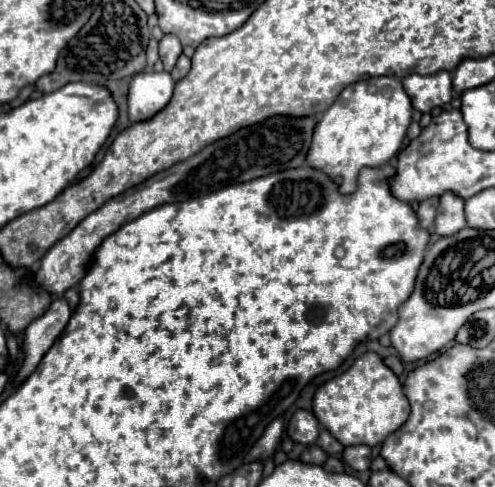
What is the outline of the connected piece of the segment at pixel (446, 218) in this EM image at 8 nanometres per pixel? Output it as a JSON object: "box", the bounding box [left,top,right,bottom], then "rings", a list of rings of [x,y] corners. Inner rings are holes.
{"box":[435,191,465,237],"rings":[[[447,191],[441,195],[441,203],[435,217],[435,233],[439,237],[451,237],[465,227],[465,199]]]}

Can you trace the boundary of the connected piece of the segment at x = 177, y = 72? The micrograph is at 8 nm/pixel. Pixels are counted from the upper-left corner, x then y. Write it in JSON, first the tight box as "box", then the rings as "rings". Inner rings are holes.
{"box":[171,55,191,81],"rings":[[[181,55],[179,61],[177,61],[177,65],[175,65],[175,69],[171,71],[171,77],[173,77],[175,81],[179,81],[179,79],[183,79],[183,77],[189,73],[189,69],[191,69],[191,59],[185,57],[185,55]]]}

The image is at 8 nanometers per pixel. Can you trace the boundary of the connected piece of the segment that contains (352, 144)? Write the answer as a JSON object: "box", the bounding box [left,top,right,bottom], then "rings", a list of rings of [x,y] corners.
{"box":[307,77,413,193],"rings":[[[373,77],[365,81],[357,81],[339,95],[339,99],[319,117],[317,131],[313,133],[313,147],[309,149],[309,159],[307,163],[311,167],[317,167],[325,171],[331,179],[339,181],[341,193],[353,193],[357,189],[357,175],[363,167],[379,167],[385,165],[389,159],[397,155],[397,151],[403,145],[405,131],[411,123],[413,115],[413,105],[409,95],[403,89],[401,79],[397,77]]]}

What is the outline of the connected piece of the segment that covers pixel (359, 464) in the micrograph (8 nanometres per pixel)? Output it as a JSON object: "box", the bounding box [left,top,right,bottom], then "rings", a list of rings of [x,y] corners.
{"box":[343,445,371,471],"rings":[[[355,445],[355,447],[345,447],[343,451],[343,461],[355,469],[355,471],[365,471],[371,465],[371,449],[367,445]]]}

